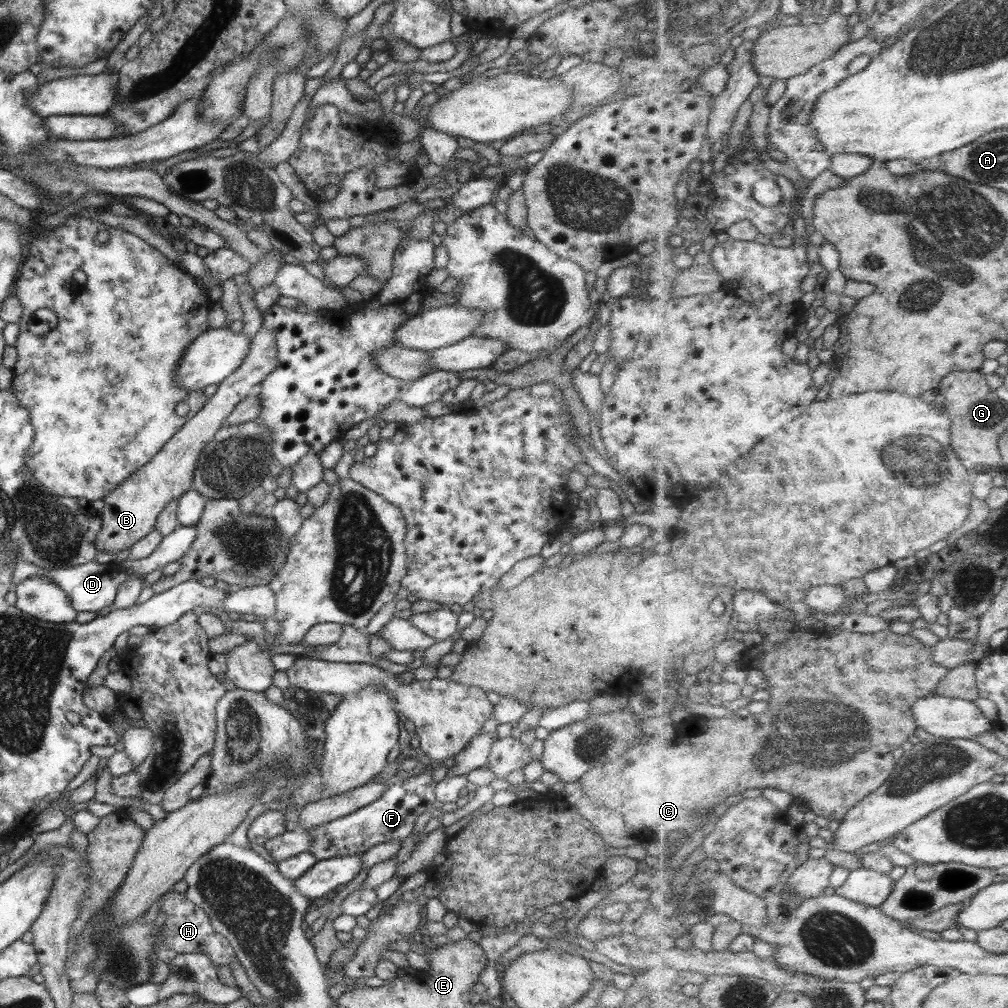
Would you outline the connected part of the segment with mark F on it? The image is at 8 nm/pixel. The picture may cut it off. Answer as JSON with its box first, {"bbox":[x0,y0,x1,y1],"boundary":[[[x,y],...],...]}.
{"bbox":[304,768,434,860],"boundary":[[[427,768],[420,774],[405,778],[393,779],[392,785],[383,791],[383,795],[373,803],[367,804],[355,810],[351,814],[337,818],[317,826],[317,828],[307,828],[304,830],[311,837],[311,848],[308,852],[319,860],[332,857],[349,857],[352,855],[361,856],[371,846],[387,842],[389,840],[403,840],[412,833],[413,825],[417,817],[423,812],[434,809],[434,783],[431,780],[433,768]]]}

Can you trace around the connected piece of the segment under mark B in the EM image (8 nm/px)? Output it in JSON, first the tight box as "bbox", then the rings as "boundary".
{"bbox":[95,328,277,553],"boundary":[[[260,328],[254,338],[250,339],[249,351],[243,363],[231,375],[223,378],[223,381],[217,385],[215,394],[204,402],[201,410],[171,435],[170,440],[151,458],[150,462],[129,474],[123,482],[102,498],[104,505],[99,513],[101,528],[95,539],[98,551],[116,553],[127,550],[134,542],[154,529],[157,516],[167,504],[178,499],[191,488],[195,461],[201,449],[212,440],[235,405],[240,400],[250,397],[261,381],[275,369],[277,363],[275,355],[277,355],[275,338],[269,330]]]}

